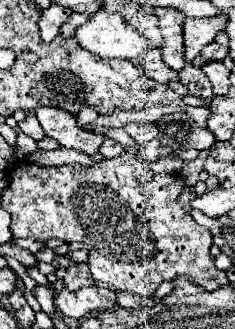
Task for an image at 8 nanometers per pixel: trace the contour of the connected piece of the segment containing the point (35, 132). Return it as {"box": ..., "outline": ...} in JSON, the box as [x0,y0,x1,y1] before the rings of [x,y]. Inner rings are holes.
{"box":[17,114,45,140],"outline":[[[27,114],[27,118],[25,118],[23,122],[19,122],[17,126],[21,128],[21,132],[23,132],[23,134],[31,136],[33,140],[41,140],[41,138],[45,138],[45,132],[43,132],[43,128],[39,126],[39,122],[37,122],[35,114]]]}

